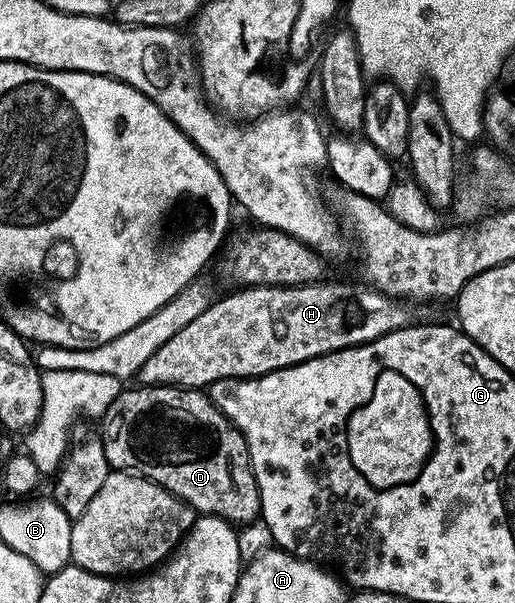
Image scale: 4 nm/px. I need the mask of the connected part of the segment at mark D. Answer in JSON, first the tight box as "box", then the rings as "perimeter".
{"box":[101,385,260,525],"perimeter":[[[140,385],[138,389],[121,390],[118,398],[111,403],[110,409],[102,417],[104,423],[104,431],[101,432],[101,439],[106,449],[106,457],[109,466],[113,470],[127,470],[132,473],[140,474],[144,479],[154,481],[158,485],[162,485],[170,493],[174,493],[182,501],[186,501],[192,506],[193,511],[200,515],[217,515],[220,519],[224,519],[233,525],[243,525],[246,523],[255,523],[260,519],[260,494],[258,493],[258,485],[256,478],[252,472],[252,462],[248,456],[248,446],[242,437],[242,433],[234,424],[214,406],[207,394],[200,389],[185,389],[183,387],[153,387],[151,385]]]}

